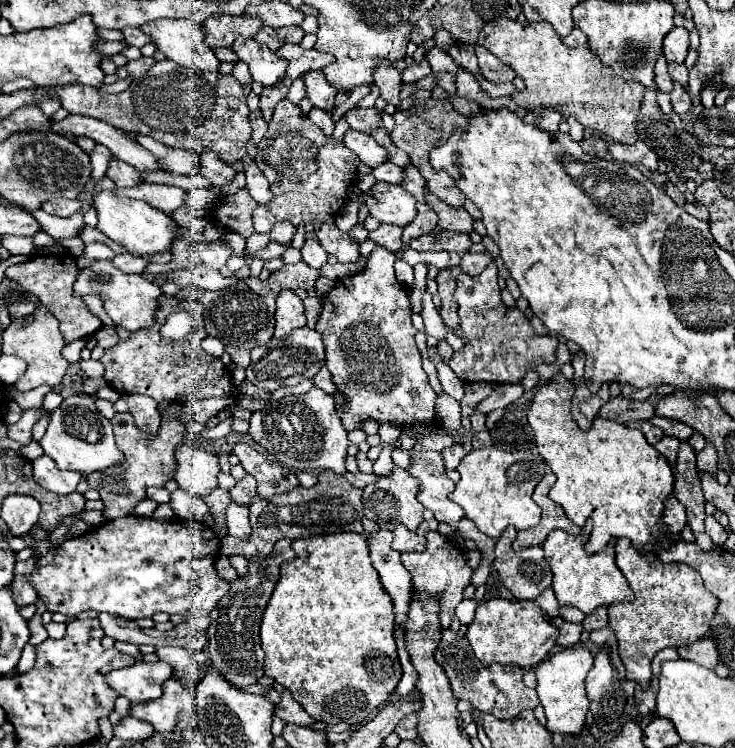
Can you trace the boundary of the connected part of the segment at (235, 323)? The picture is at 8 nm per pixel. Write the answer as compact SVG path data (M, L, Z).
M305 262L299 264L285 264L281 270L273 272L269 280L249 278L247 282L239 282L235 286L207 292L207 290L193 290L193 296L203 304L203 320L205 330L209 336L219 338L225 344L225 352L233 358L235 366L247 368L251 358L251 348L267 344L273 338L273 312L275 312L275 298L281 290L311 290L315 286L315 280L319 278L319 270L309 268Z

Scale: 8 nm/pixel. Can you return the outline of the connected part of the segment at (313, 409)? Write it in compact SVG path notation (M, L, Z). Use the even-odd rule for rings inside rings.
M311 388L301 396L283 396L279 400L271 400L263 410L253 412L249 424L251 428L247 436L273 454L277 462L289 470L333 470L335 474L347 472L347 430L337 416L333 396L319 388Z

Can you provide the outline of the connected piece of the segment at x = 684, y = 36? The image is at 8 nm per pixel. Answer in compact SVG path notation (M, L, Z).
M673 28L663 40L663 54L667 62L683 64L689 50L689 32L685 28Z

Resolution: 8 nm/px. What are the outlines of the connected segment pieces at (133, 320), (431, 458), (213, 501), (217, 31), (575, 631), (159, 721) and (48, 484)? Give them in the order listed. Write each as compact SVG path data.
M99 260L93 266L83 268L77 276L77 284L73 286L73 290L77 296L99 294L105 302L105 312L113 320L113 324L131 332L155 324L155 312L159 310L159 296L163 294L163 290L157 284L145 280L141 274L125 274L117 270L109 260Z
M429 450L413 452L413 462L415 464L409 468L409 472L421 482L421 492L417 496L419 502L427 510L431 510L439 522L457 528L459 520L465 518L465 512L459 504L449 500L449 494L453 492L455 484L445 474L441 454Z
M215 488L211 494L207 494L205 498L205 504L209 506L209 512L213 514L215 518L215 526L213 530L219 534L219 538L227 536L227 530L225 530L225 508L231 504L231 496L227 490L221 490L221 488Z
M221 16L209 18L203 26L207 30L205 44L209 48L231 48L237 36L255 38L255 34L263 28L263 20L253 16Z
M559 622L559 624L565 624L565 636L561 636L561 640L559 640L559 644L565 640L565 648L567 646L573 646L573 644L577 644L577 638L581 636L581 630L583 630L583 626L581 624L569 624L569 622Z
M169 678L163 684L163 696L147 704L133 704L131 716L151 722L157 732L171 732L177 726L179 714L183 710L181 692L183 692L183 686L177 680Z
M41 456L41 458L33 460L33 478L37 480L37 484L41 484L49 492L71 494L71 492L75 492L79 480L81 480L81 474L59 470L57 464L53 464L53 460L49 456Z

